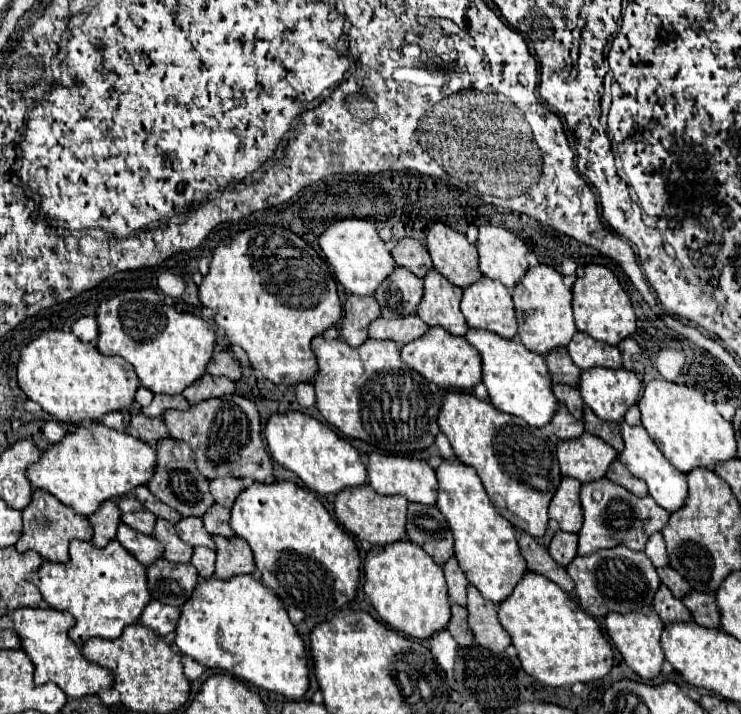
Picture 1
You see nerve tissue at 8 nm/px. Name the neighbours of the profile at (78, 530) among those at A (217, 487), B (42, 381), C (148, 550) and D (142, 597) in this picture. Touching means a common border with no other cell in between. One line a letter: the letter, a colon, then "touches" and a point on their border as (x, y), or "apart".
A: apart
B: apart
C: apart
D: touches (68, 552)

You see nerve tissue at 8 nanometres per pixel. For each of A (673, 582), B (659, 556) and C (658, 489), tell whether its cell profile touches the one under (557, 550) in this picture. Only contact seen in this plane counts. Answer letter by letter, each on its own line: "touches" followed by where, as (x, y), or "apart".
A: apart
B: apart
C: apart

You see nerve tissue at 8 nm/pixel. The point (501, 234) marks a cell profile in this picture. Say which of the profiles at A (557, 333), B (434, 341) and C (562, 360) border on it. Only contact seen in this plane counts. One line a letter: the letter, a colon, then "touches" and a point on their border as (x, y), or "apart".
A: touches (521, 279)
B: apart
C: apart

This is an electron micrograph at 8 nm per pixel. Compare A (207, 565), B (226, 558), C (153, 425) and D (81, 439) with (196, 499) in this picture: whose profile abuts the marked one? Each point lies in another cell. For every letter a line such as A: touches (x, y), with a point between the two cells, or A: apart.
A: apart
B: apart
C: touches (161, 439)
D: touches (155, 465)

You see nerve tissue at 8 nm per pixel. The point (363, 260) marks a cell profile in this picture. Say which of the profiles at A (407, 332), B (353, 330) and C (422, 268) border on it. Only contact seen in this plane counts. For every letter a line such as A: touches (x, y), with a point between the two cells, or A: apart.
A: apart
B: touches (359, 295)
C: touches (393, 258)

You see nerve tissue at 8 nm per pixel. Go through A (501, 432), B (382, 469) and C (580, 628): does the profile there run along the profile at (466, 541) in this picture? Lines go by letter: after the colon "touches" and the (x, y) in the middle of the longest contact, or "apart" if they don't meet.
A: touches (487, 493)
B: touches (438, 485)
C: touches (513, 589)

